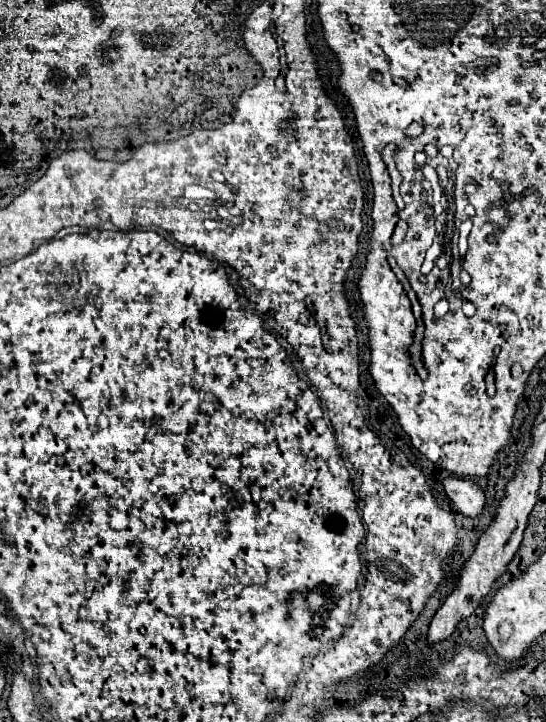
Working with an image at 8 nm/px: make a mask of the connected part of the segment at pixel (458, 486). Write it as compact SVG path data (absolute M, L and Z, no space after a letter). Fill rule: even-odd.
M447 477L441 481L447 497L455 503L455 507L467 515L477 517L483 511L485 495L481 487L473 479L459 479L459 477Z

